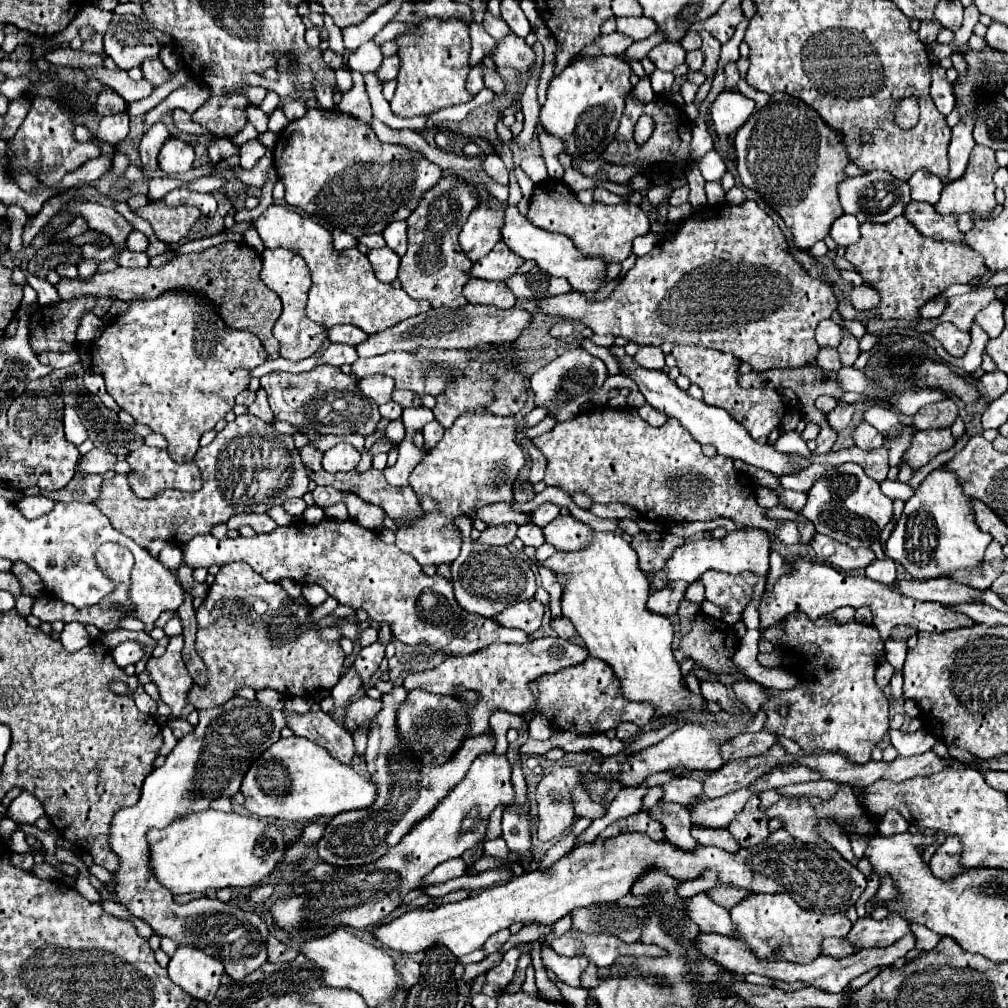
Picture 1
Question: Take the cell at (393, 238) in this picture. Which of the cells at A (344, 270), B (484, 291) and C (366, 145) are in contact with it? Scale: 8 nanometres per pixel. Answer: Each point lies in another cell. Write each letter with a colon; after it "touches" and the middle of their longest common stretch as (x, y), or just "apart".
A: apart
B: apart
C: touches (391, 222)

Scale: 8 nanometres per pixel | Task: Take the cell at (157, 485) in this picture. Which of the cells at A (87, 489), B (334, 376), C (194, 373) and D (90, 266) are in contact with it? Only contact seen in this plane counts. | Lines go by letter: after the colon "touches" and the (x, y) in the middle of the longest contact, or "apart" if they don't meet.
A: apart
B: apart
C: touches (175, 460)
D: apart

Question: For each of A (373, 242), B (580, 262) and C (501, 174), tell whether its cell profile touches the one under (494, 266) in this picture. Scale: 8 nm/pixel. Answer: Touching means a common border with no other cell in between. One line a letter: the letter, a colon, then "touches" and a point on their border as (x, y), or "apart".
A: apart
B: touches (512, 250)
C: apart

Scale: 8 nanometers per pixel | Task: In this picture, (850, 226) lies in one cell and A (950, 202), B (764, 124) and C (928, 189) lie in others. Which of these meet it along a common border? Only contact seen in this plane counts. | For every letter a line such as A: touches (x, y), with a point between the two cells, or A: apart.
A: apart
B: touches (832, 223)
C: apart

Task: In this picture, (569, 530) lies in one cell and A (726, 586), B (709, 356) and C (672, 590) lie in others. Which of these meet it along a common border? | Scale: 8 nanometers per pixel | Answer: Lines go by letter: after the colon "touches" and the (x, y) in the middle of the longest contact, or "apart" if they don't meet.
A: apart
B: apart
C: apart

